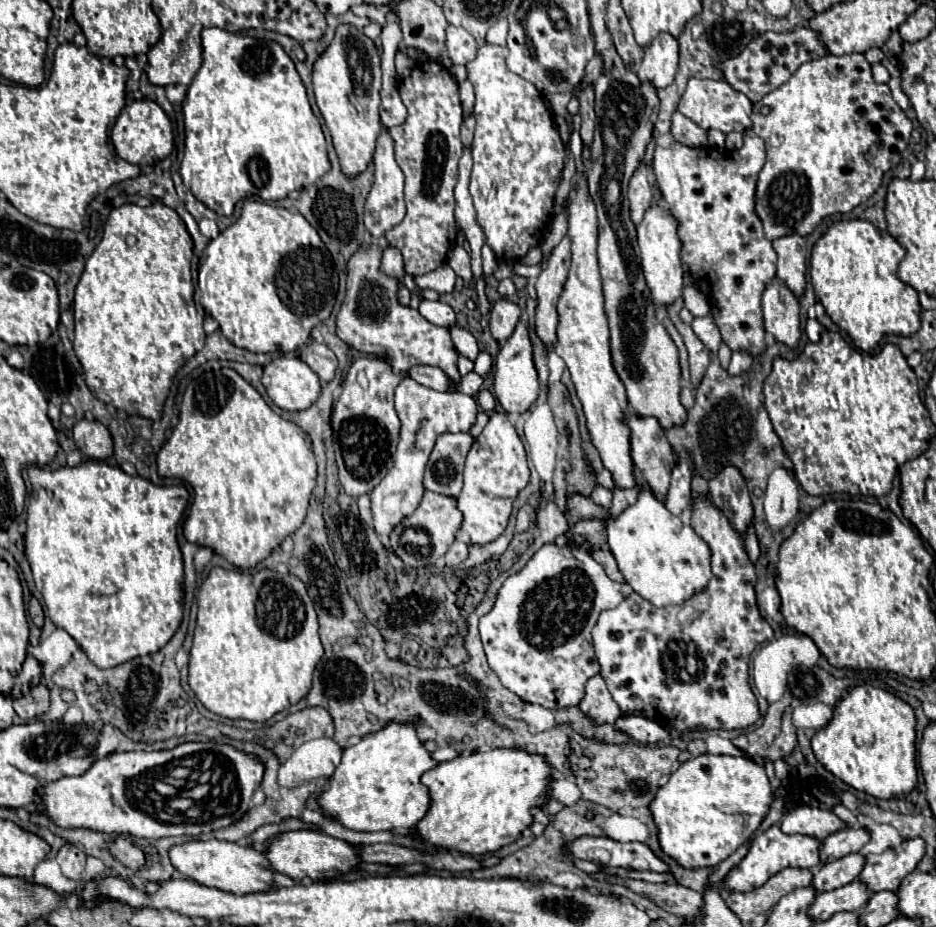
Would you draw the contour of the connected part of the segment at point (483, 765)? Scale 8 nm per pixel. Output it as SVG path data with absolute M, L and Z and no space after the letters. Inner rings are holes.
M494 748L490 752L472 752L468 756L442 762L422 776L422 784L430 788L430 810L414 828L426 842L442 850L452 848L474 856L496 852L518 840L520 834L532 826L534 818L530 812L548 802L552 774L554 768L546 758L542 758L542 754L530 754L522 748Z

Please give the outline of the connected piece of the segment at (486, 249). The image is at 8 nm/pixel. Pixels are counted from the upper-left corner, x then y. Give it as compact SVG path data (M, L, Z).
M482 246L482 264L484 264L484 274L486 276L492 276L492 272L494 272L494 268L498 266L498 260L496 260L496 256L494 256L494 252L490 250L490 246Z

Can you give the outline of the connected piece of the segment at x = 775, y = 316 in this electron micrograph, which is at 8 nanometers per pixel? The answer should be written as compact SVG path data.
M774 278L762 296L764 328L788 346L796 346L800 340L800 304L796 294L780 280Z

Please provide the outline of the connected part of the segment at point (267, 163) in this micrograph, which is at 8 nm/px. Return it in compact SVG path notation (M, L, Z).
M204 28L202 66L188 86L182 114L186 126L186 152L180 174L184 186L188 186L196 200L204 202L210 210L218 208L222 214L230 216L236 202L250 198L254 192L260 200L282 200L330 170L322 124L312 112L306 88L292 58L278 42L240 36L222 28Z

